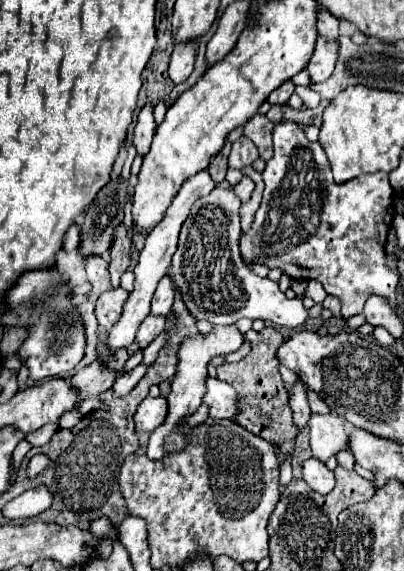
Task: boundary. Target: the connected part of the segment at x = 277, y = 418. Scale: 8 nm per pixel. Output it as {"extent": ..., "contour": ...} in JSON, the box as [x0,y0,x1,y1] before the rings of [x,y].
{"extent":[216,325,298,445],"contour":[[[270,325],[264,327],[260,333],[248,331],[246,339],[252,343],[252,351],[238,363],[224,363],[216,369],[218,379],[230,383],[234,389],[238,389],[240,397],[240,413],[236,415],[236,423],[240,423],[250,433],[270,441],[272,445],[280,445],[288,439],[294,439],[298,435],[296,425],[292,421],[292,409],[288,405],[288,393],[282,385],[280,371],[278,371],[278,359],[276,349],[282,345],[284,337]]]}

